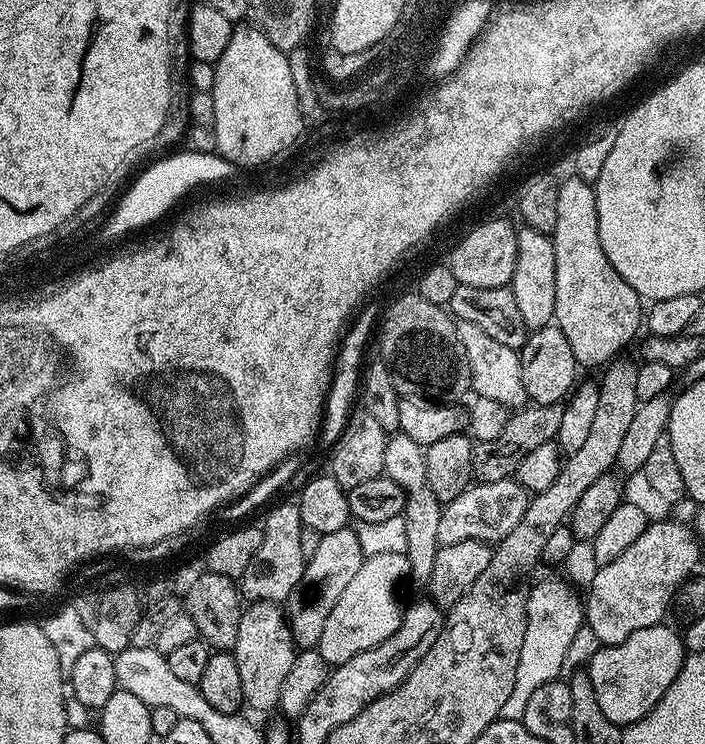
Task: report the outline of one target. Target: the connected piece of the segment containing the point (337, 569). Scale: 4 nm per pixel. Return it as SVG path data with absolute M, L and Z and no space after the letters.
M355 527L334 530L334 534L320 537L318 550L314 550L314 554L307 557L299 589L292 592L286 601L288 625L292 630L292 641L295 642L297 649L312 650L319 645L322 629L326 627L326 622L330 618L330 610L334 610L338 598L342 598L342 590L346 590L354 574L358 574L365 559L362 546L358 546Z

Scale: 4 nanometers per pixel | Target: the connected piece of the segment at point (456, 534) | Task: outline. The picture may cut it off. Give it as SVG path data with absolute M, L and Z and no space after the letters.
M515 478L485 484L473 483L465 492L443 505L438 522L438 542L440 544L467 540L499 542L502 538L506 538L506 534L510 534L513 523L519 520L526 510L529 499L530 493Z

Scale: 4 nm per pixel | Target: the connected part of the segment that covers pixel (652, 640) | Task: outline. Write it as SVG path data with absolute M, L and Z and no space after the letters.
M661 622L646 630L634 630L626 642L597 647L592 661L586 665L590 686L594 686L594 698L598 698L598 706L602 706L602 714L606 714L610 722L621 726L638 722L654 710L662 694L670 690L670 682L678 678L686 649L681 633L666 625Z

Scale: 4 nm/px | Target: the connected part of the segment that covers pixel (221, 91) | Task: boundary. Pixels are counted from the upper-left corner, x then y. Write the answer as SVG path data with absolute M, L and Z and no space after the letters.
M244 26L233 27L230 43L216 60L211 90L216 152L235 166L263 158L267 152L280 154L284 144L305 127L287 55L257 28L240 27Z

